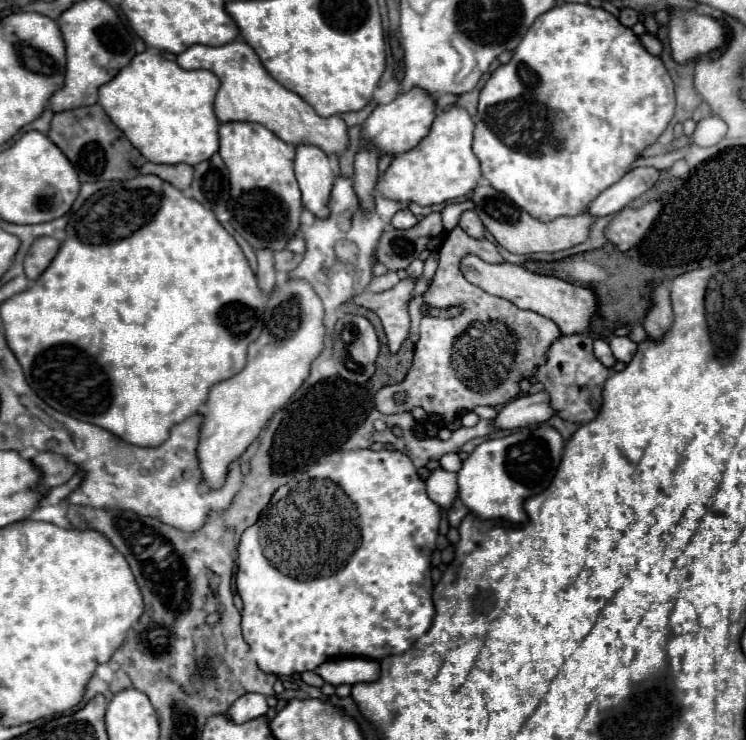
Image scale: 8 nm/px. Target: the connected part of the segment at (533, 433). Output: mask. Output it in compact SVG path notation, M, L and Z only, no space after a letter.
M539 425L509 437L487 439L463 461L463 467L457 473L459 499L479 519L527 523L529 517L525 515L523 503L549 487L561 461L561 449L563 439L559 431L549 425Z

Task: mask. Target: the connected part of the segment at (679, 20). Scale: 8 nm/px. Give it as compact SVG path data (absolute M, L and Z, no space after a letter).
M675 7L669 21L669 41L673 59L687 63L725 45L725 29L713 17Z

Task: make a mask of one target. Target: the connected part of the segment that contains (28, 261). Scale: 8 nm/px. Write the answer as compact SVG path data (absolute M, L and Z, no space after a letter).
M37 237L25 257L25 275L35 281L45 267L53 261L53 257L59 251L59 241L55 237Z

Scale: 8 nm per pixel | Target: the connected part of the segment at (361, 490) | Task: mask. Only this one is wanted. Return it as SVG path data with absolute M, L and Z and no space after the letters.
M357 449L357 451L345 451L345 453L333 453L313 467L309 471L303 471L301 475L295 475L289 483L281 485L271 503L267 505L267 511L263 511L255 525L245 529L241 543L239 543L239 569L237 569L237 591L243 601L243 637L251 647L251 653L259 667L265 673L275 675L293 675L303 671L313 671L317 665L321 665L327 659L337 657L367 657L381 661L383 657L391 653L403 653L407 651L429 627L435 615L433 607L433 583L429 573L429 561L431 553L435 549L437 541L437 529L439 529L439 507L429 499L425 491L425 483L419 479L417 469L413 467L411 459L401 451L371 451L371 449Z

